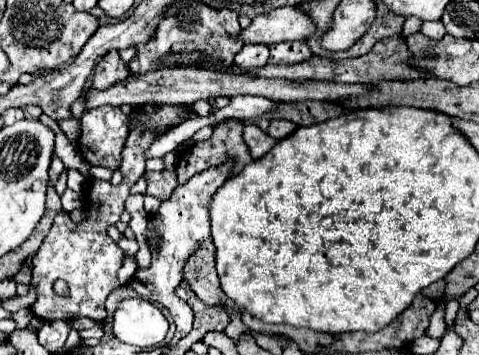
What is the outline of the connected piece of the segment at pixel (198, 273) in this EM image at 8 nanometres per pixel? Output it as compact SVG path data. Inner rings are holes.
M209 238L199 250L190 256L183 267L183 280L193 288L193 292L199 294L203 302L209 306L225 304L225 292L219 286L219 278L215 272L215 248L212 239Z

